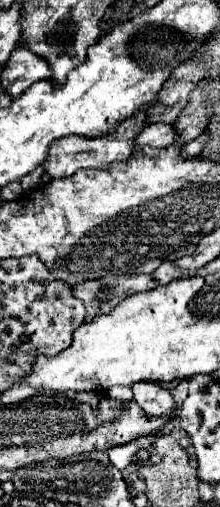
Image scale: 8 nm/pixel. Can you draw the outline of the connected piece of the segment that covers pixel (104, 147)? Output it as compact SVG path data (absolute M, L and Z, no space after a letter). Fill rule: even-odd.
M139 108L139 112L131 116L131 120L123 120L123 124L119 124L109 136L97 136L91 140L87 140L85 136L65 136L63 140L55 140L55 144L51 144L47 160L41 164L45 174L49 174L51 178L67 178L81 168L105 168L111 162L125 162L135 148L133 138L145 128L145 112L147 108Z

